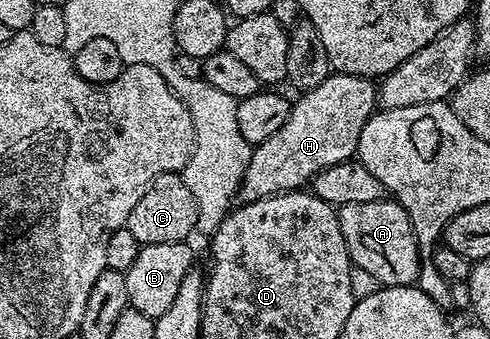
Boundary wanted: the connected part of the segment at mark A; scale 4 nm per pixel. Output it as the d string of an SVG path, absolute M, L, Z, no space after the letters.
M392 198L342 204L339 215L343 242L347 242L353 267L367 270L374 282L387 288L416 285L422 258L417 249L411 218L401 204Z

